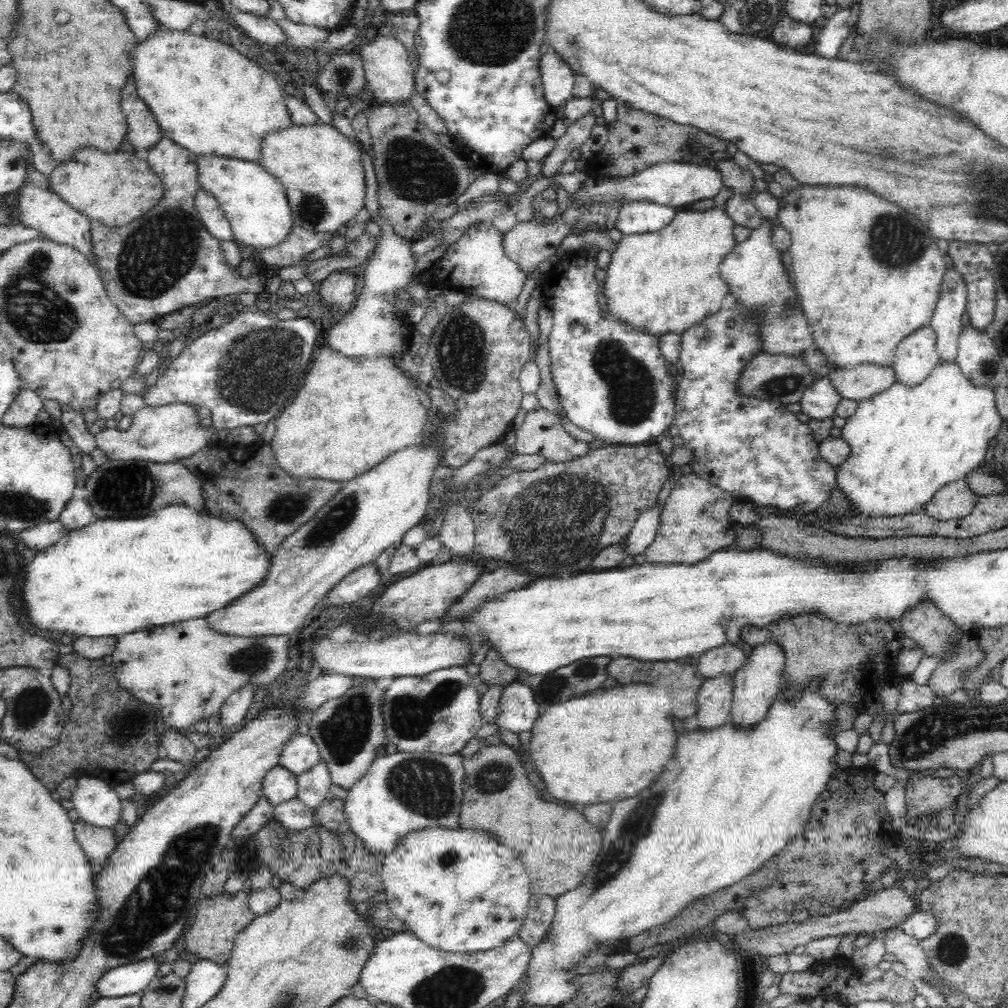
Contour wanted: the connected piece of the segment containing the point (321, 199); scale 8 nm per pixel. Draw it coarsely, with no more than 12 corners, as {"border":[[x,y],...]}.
{"border":[[329,123],[263,138],[261,164],[307,231],[365,206],[356,146]]}

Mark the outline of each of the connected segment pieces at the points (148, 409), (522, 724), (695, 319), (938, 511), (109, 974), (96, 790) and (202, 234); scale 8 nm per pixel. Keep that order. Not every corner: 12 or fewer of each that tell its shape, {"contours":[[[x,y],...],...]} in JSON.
{"contours":[[[192,405],[146,406],[95,435],[110,460],[178,462],[206,447]],[[521,679],[502,693],[495,722],[513,733],[532,730],[538,705]],[[724,208],[623,235],[609,314],[681,336],[729,299]],[[949,482],[923,506],[939,521],[970,514],[978,495]],[[157,957],[117,966],[95,983],[106,998],[138,994],[157,976]],[[80,777],[71,801],[80,819],[110,829],[122,820],[113,785]],[[195,154],[141,155],[164,185],[121,227],[91,221],[95,267],[133,325],[240,293],[194,206]]]}

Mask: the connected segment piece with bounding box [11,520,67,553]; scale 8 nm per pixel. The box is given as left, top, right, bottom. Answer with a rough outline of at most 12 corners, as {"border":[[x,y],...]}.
{"border":[[58,520],[18,530],[18,537],[38,553],[66,536]]}

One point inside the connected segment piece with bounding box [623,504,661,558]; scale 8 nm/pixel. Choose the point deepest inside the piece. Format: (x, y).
(644, 531)

